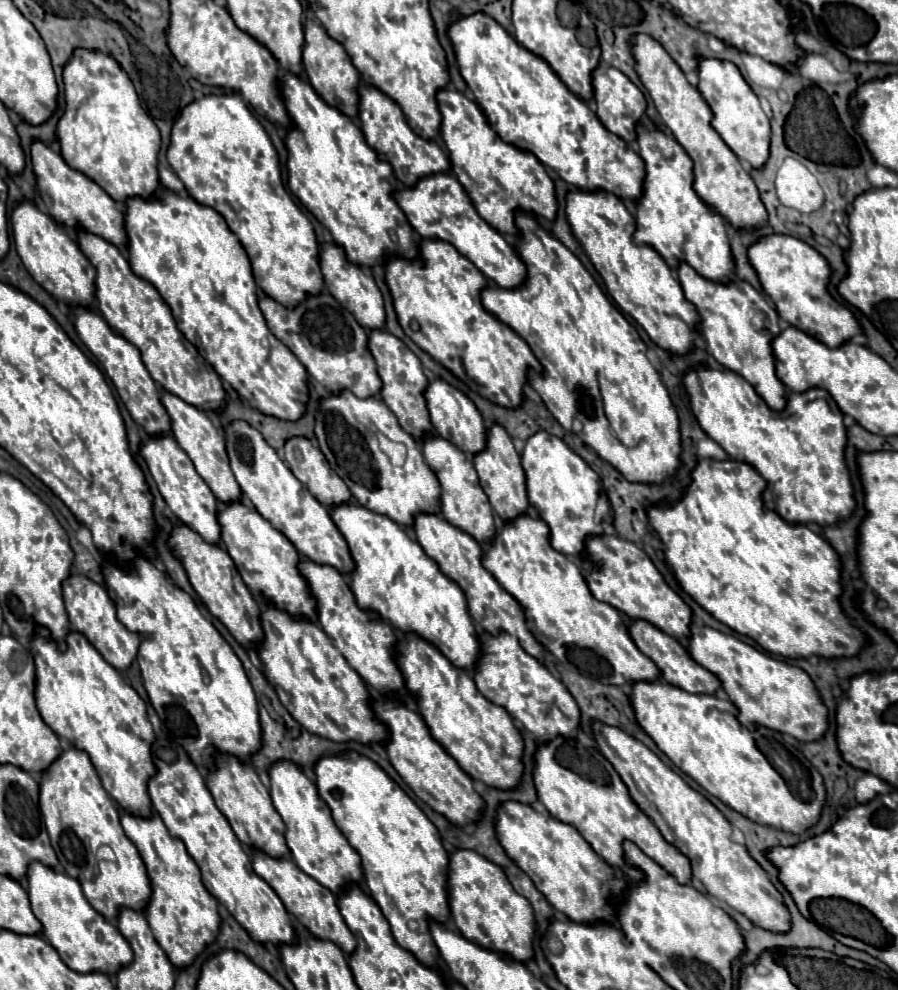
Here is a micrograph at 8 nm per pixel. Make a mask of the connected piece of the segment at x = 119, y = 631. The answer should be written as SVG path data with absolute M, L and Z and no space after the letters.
M70 574L64 584L64 604L66 604L66 612L70 618L70 628L84 634L88 638L88 642L92 642L92 646L104 656L104 660L108 664L112 664L116 670L124 672L132 660L136 658L138 646L140 646L140 636L132 634L116 616L116 608L112 604L112 600L108 598L108 592L104 586L92 582L88 576L84 574Z

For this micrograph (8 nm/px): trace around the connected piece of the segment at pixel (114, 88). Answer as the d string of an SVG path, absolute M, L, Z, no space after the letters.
M76 48L62 70L62 78L66 108L58 120L56 136L68 166L90 176L118 202L130 196L152 196L160 186L156 168L160 132L142 110L124 68L110 54Z

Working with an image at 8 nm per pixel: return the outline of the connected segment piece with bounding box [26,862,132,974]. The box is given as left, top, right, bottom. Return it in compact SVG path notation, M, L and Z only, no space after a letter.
M30 862L26 882L32 912L42 924L42 936L56 948L68 968L82 974L116 974L120 966L132 962L132 950L128 950L128 942L120 938L120 930L116 930L114 924L110 924L100 912L90 906L76 878L58 872L56 868L50 868L42 862Z

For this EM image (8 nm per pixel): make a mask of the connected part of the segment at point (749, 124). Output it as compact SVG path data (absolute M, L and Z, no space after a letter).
M698 56L698 92L708 102L714 118L712 126L722 136L722 140L730 146L730 150L746 160L752 168L760 168L768 158L770 144L770 120L764 114L758 96L752 92L748 82L742 78L736 64L718 58L702 58Z

